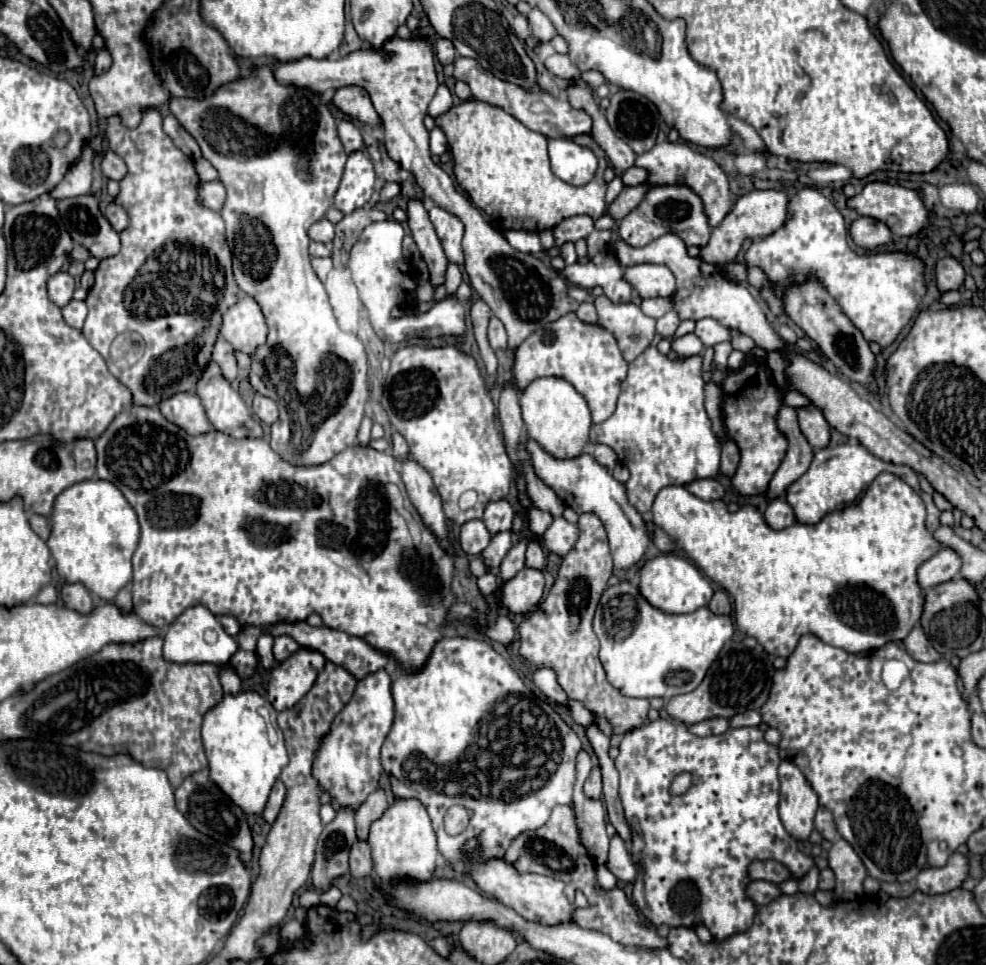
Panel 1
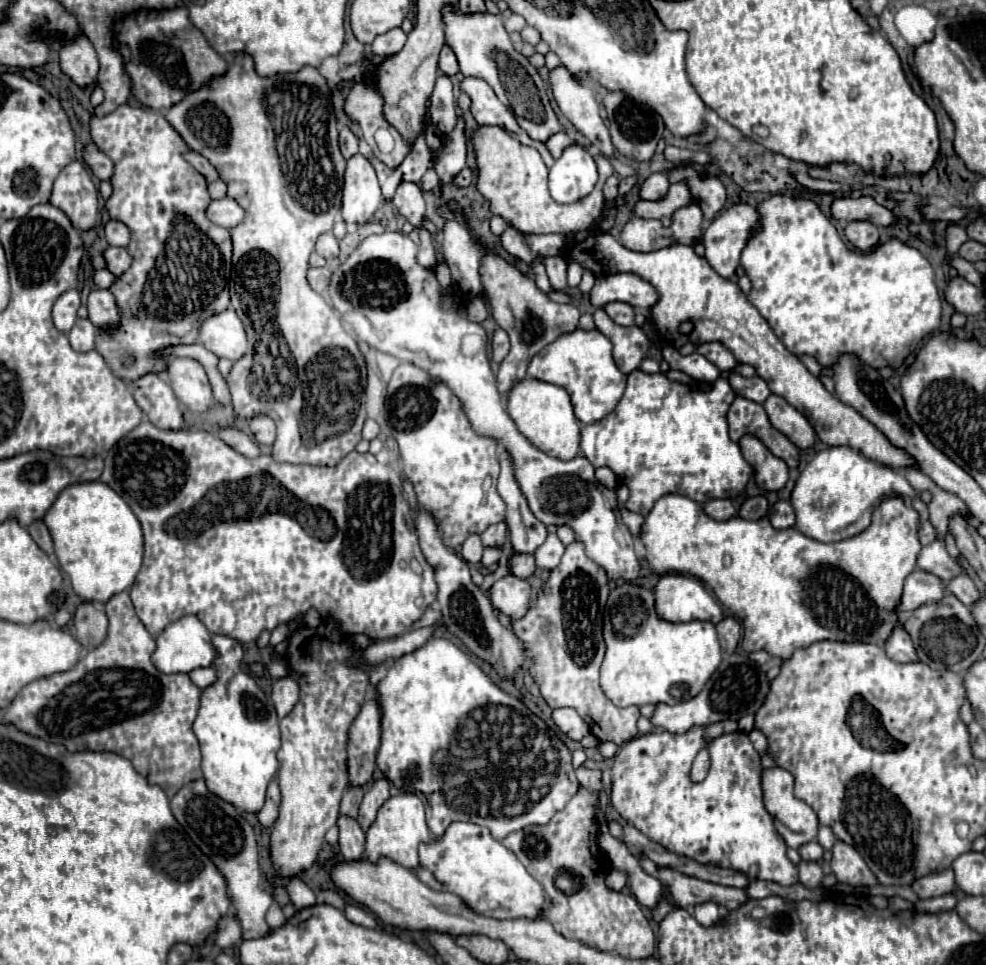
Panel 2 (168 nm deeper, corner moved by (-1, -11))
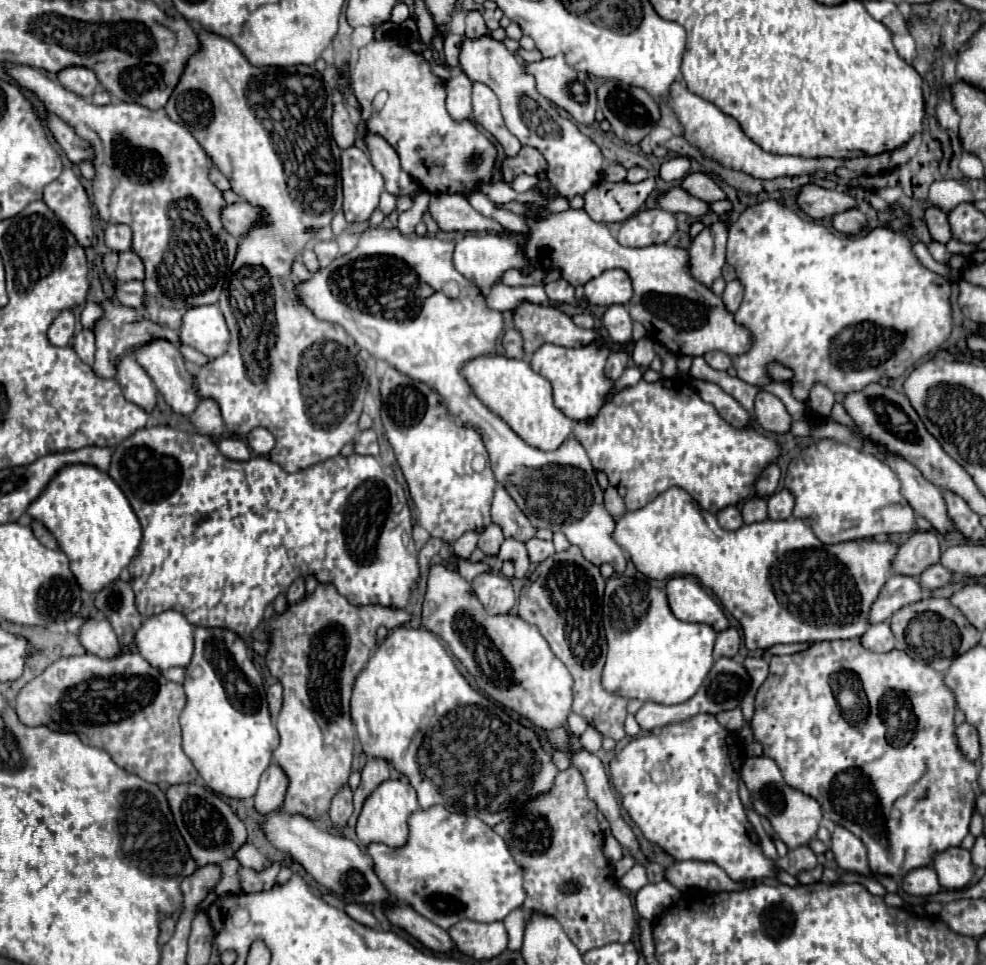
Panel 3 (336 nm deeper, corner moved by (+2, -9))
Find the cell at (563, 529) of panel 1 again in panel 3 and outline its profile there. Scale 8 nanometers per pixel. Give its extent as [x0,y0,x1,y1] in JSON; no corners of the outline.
[527,538,555,564]

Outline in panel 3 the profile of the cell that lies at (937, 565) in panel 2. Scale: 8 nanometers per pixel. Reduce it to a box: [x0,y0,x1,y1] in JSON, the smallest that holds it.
[893,532,941,578]

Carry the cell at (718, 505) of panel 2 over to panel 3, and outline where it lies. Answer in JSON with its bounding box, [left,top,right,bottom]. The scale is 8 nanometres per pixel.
[715,506,743,530]

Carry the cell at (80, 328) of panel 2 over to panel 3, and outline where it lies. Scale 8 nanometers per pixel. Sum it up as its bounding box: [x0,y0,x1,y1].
[71,328,95,364]

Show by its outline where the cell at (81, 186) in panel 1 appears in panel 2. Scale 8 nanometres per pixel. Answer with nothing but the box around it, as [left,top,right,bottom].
[50,162,98,230]

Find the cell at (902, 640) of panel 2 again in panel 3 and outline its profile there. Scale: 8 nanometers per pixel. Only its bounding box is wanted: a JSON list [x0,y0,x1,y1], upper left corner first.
[861,622,895,652]

